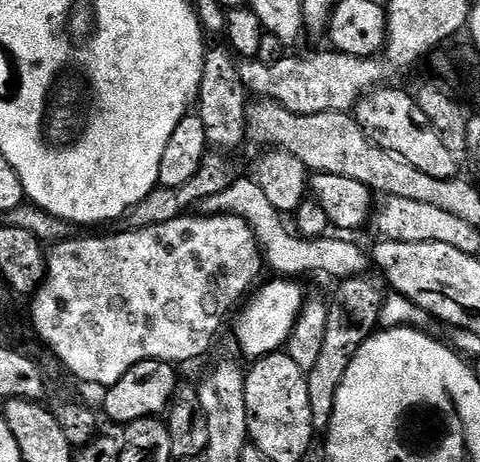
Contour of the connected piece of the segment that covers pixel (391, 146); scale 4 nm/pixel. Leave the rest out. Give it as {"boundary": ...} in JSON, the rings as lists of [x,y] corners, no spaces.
{"boundary":[[[382,85],[367,95],[363,95],[357,102],[355,118],[363,133],[375,141],[383,149],[391,153],[399,153],[399,157],[407,157],[415,169],[428,173],[431,177],[443,177],[444,179],[456,179],[459,175],[459,164],[455,157],[439,141],[439,133],[427,121],[423,109],[413,100],[412,94],[407,90],[400,91],[397,85]]]}

